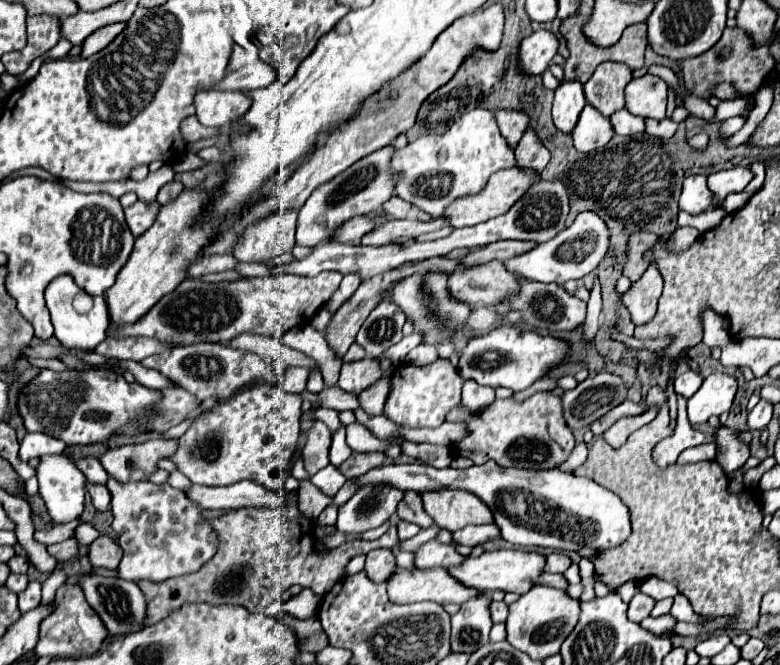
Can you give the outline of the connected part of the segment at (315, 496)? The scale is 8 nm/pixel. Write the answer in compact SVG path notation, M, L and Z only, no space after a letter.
M299 481L298 509L307 517L317 518L330 504L332 498L324 495L311 482Z

